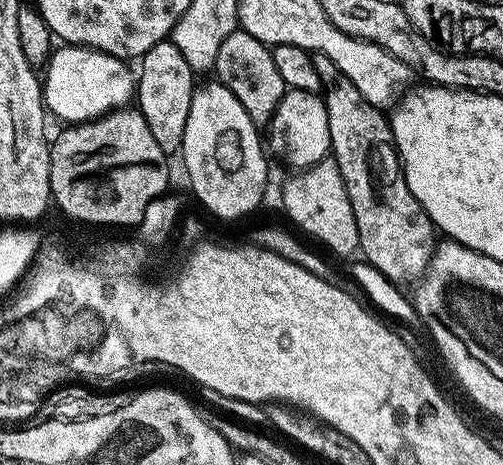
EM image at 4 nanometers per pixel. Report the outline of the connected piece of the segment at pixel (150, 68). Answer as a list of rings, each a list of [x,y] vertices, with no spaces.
[[[170,38],[153,45],[153,49],[149,49],[149,53],[138,60],[137,110],[145,117],[145,125],[149,125],[153,138],[165,153],[178,152],[183,146],[185,121],[189,121],[189,105],[193,101],[196,86],[196,72],[192,71],[189,61],[185,61],[181,49],[177,49]]]

